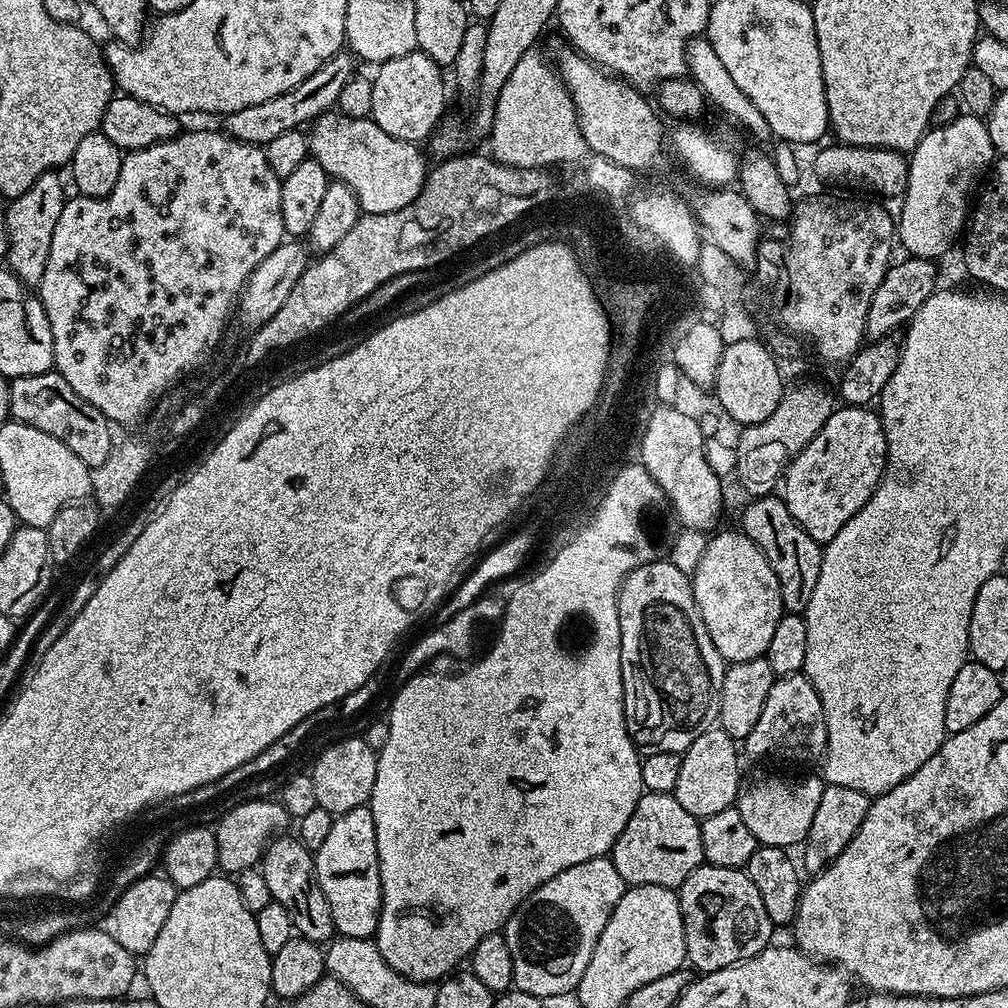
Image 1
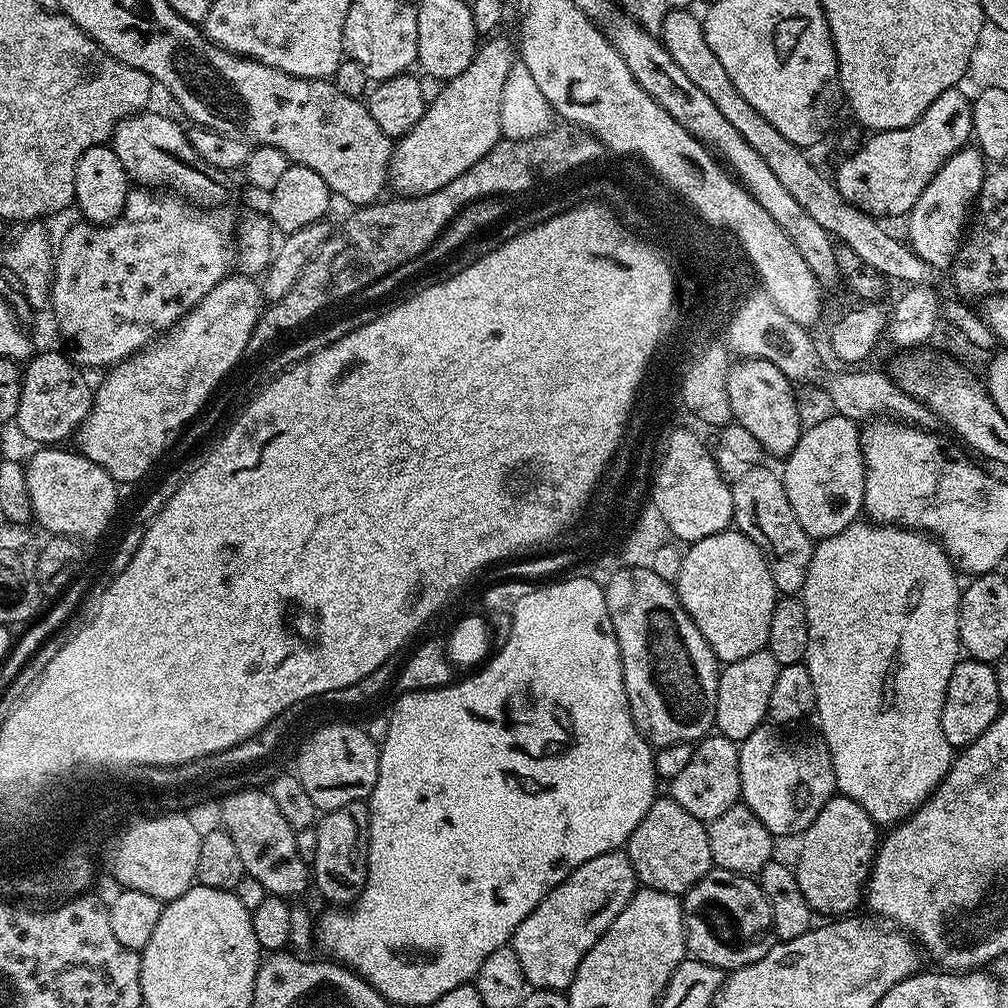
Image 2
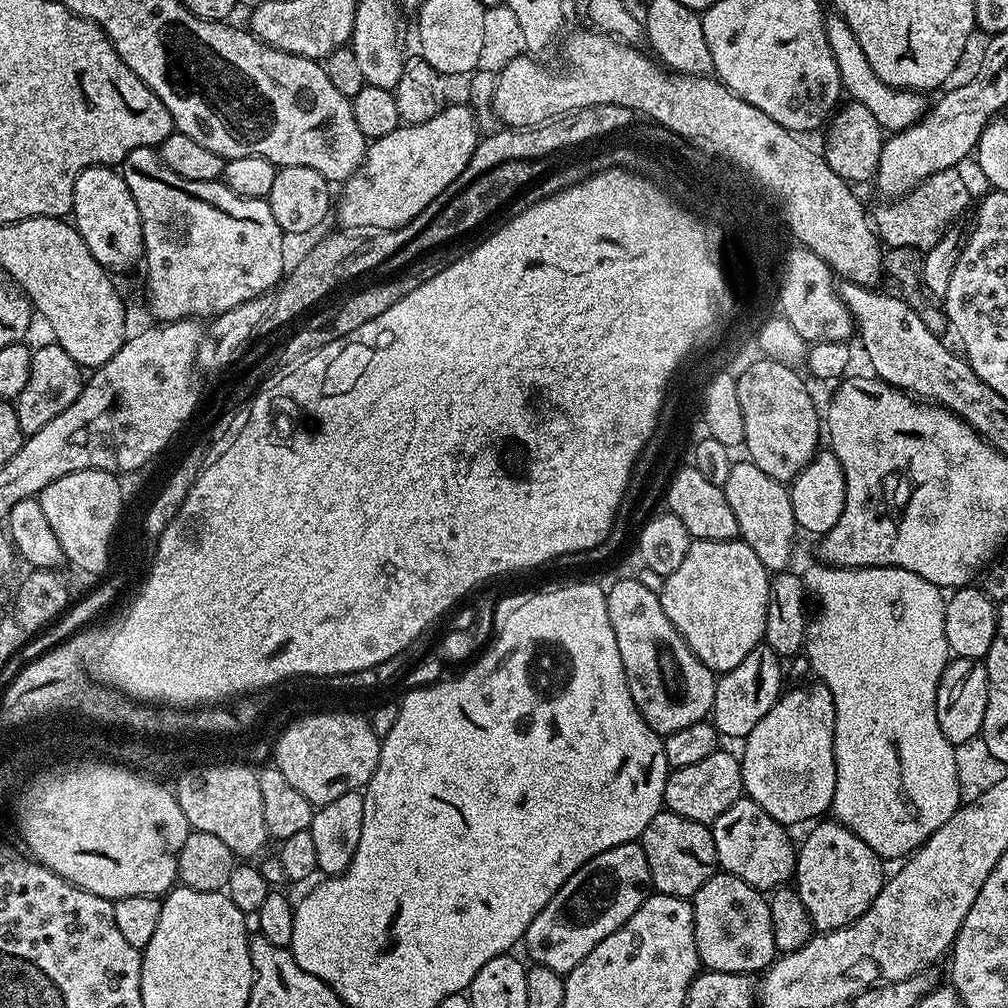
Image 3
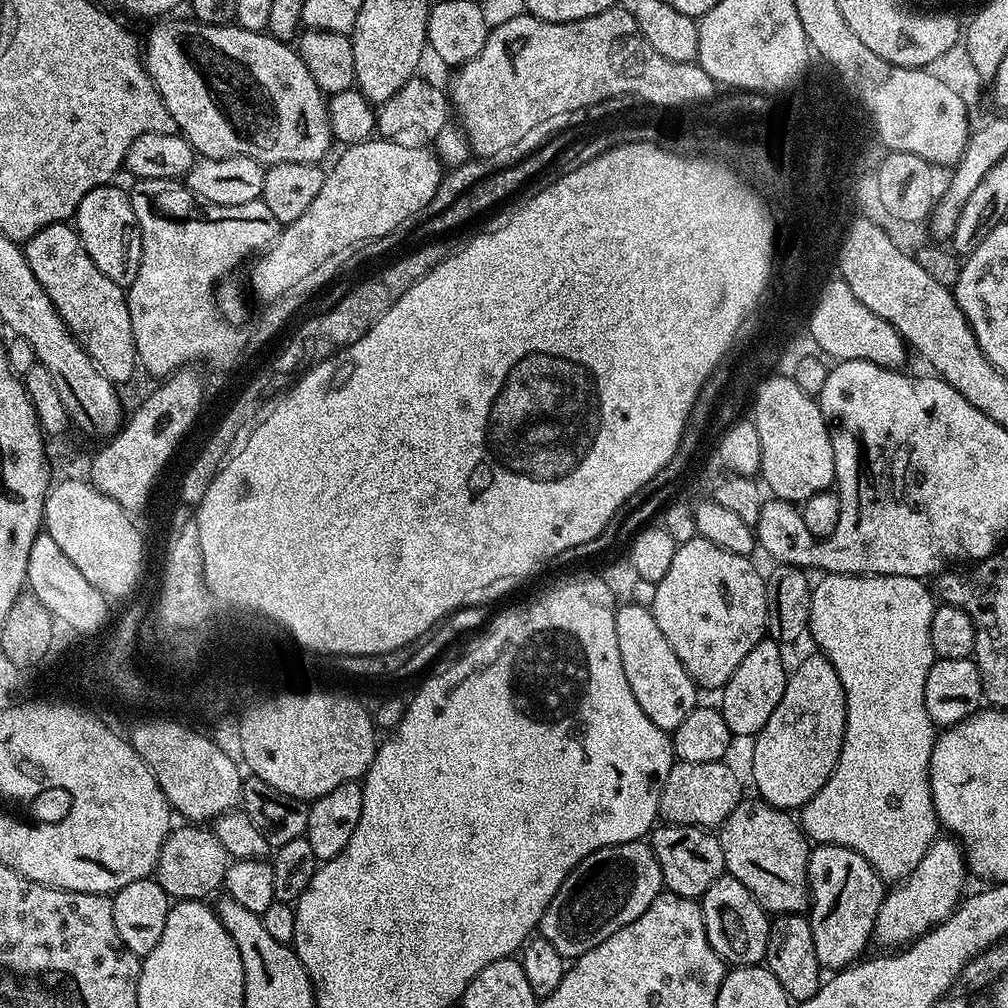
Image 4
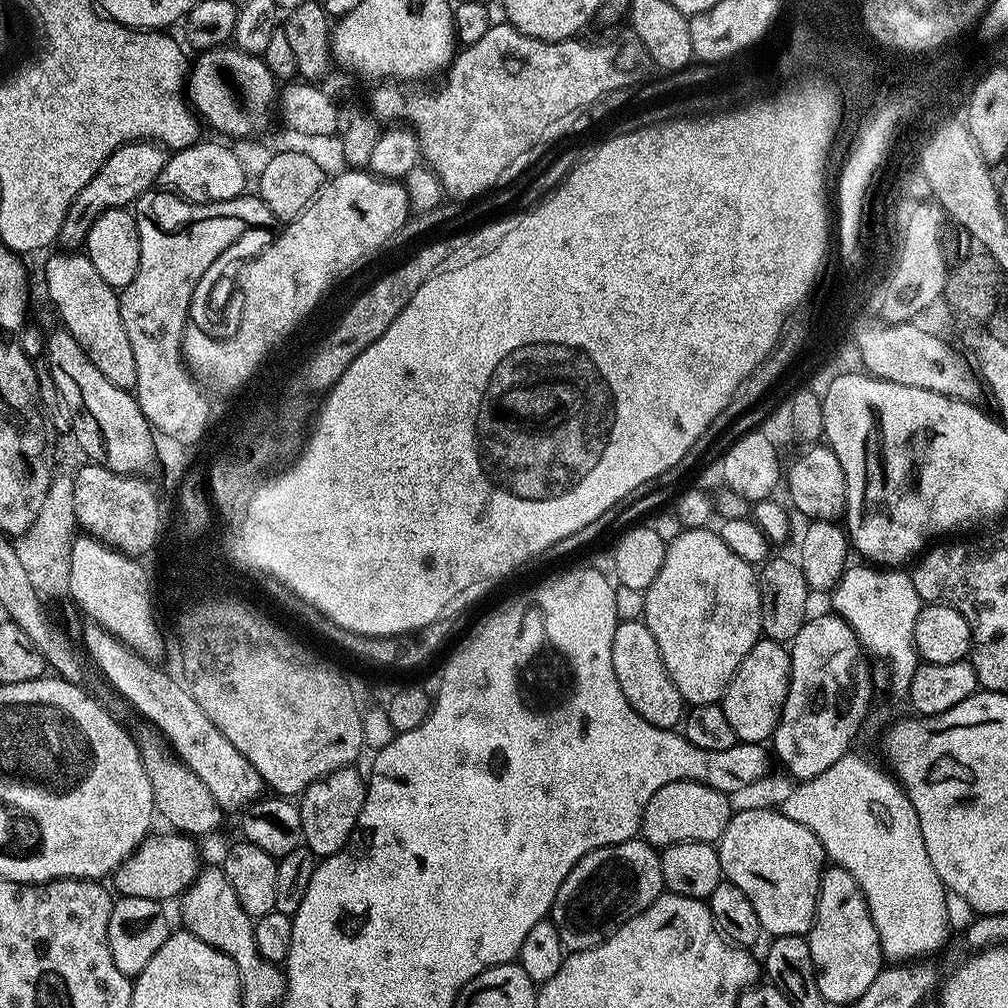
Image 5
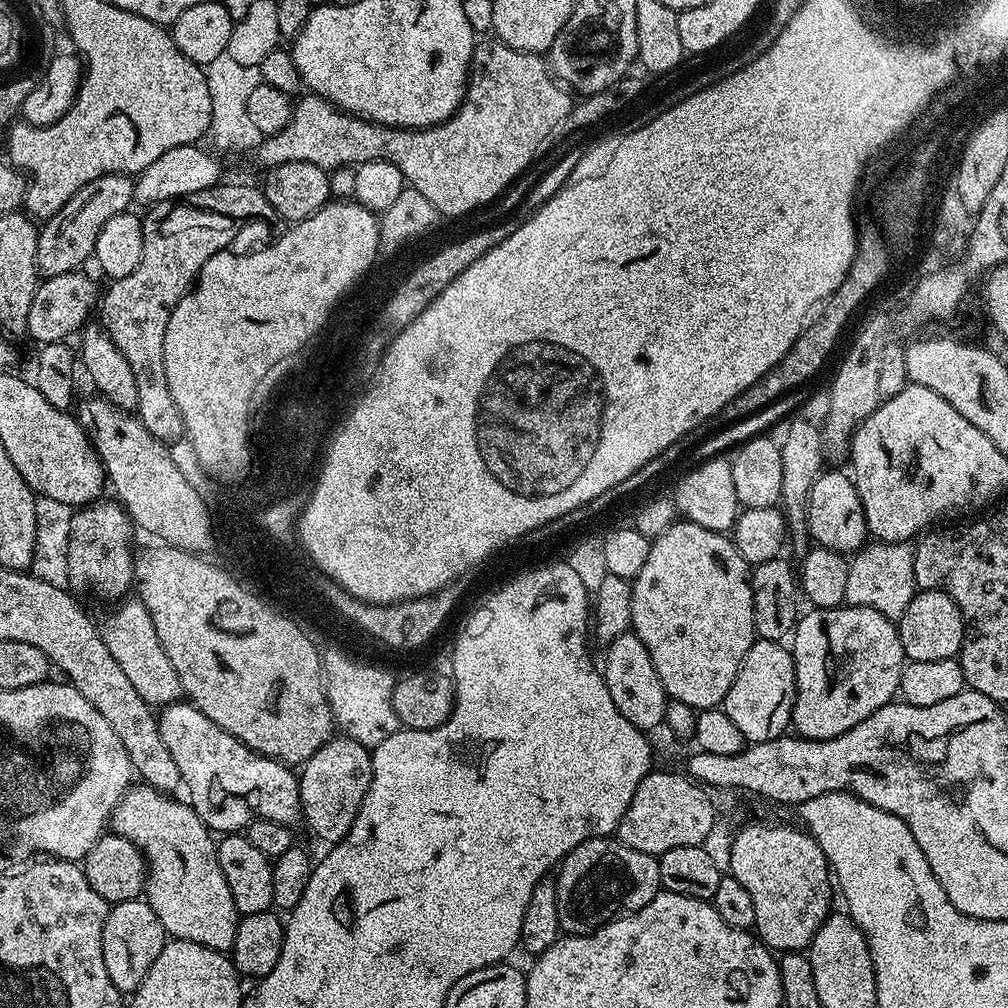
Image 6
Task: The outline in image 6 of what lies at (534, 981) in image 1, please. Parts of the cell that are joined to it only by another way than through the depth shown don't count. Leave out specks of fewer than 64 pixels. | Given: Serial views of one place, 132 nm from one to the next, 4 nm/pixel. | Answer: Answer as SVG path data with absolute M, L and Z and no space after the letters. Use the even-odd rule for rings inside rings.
M595 836L592 840L584 840L558 865L560 877L555 877L558 894L558 922L565 933L573 936L584 936L593 931L594 926L609 924L620 916L629 916L632 912L642 910L646 902L653 900L662 889L660 887L660 861L650 854L642 854L642 850L634 850L626 846L618 838Z

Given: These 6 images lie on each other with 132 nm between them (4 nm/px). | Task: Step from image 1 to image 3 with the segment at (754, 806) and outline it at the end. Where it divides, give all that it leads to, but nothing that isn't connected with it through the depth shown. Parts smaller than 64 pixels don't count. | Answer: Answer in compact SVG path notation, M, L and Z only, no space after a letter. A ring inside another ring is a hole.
M811 683L792 686L796 688L790 689L789 692L787 689L776 704L770 706L766 718L762 718L762 722L758 722L758 726L754 726L754 730L750 730L750 734L742 740L744 756L739 757L739 762L747 799L758 802L758 806L762 806L762 810L766 810L770 818L774 818L779 824L785 826L804 823L807 825L823 817L831 809L832 799L836 793L834 694L830 694L825 684Z

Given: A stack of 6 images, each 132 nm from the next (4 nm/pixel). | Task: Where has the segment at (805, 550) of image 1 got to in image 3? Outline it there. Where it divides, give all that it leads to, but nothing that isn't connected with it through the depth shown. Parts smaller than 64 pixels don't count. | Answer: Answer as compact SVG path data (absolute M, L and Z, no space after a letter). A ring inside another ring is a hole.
M744 458L741 464L733 463L729 470L723 490L726 502L730 502L730 510L734 510L734 518L738 518L739 539L758 554L762 566L769 573L785 571L792 560L792 547L796 544L796 519L790 502L790 491L781 481L770 478L770 474L762 474L758 466Z

